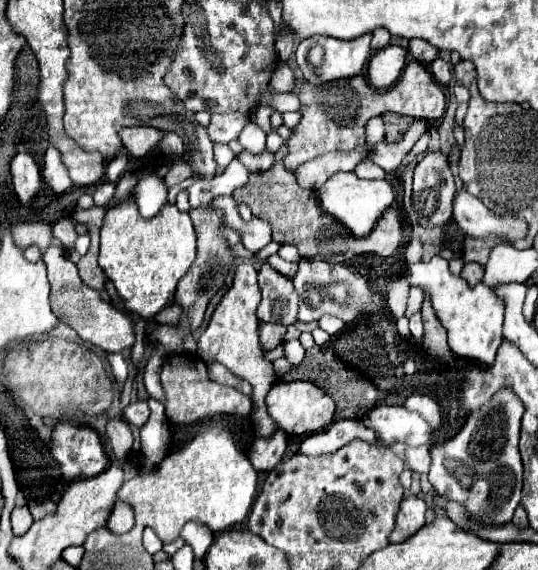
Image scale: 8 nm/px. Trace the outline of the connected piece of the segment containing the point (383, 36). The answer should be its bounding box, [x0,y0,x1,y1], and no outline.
[372,28,390,50]

